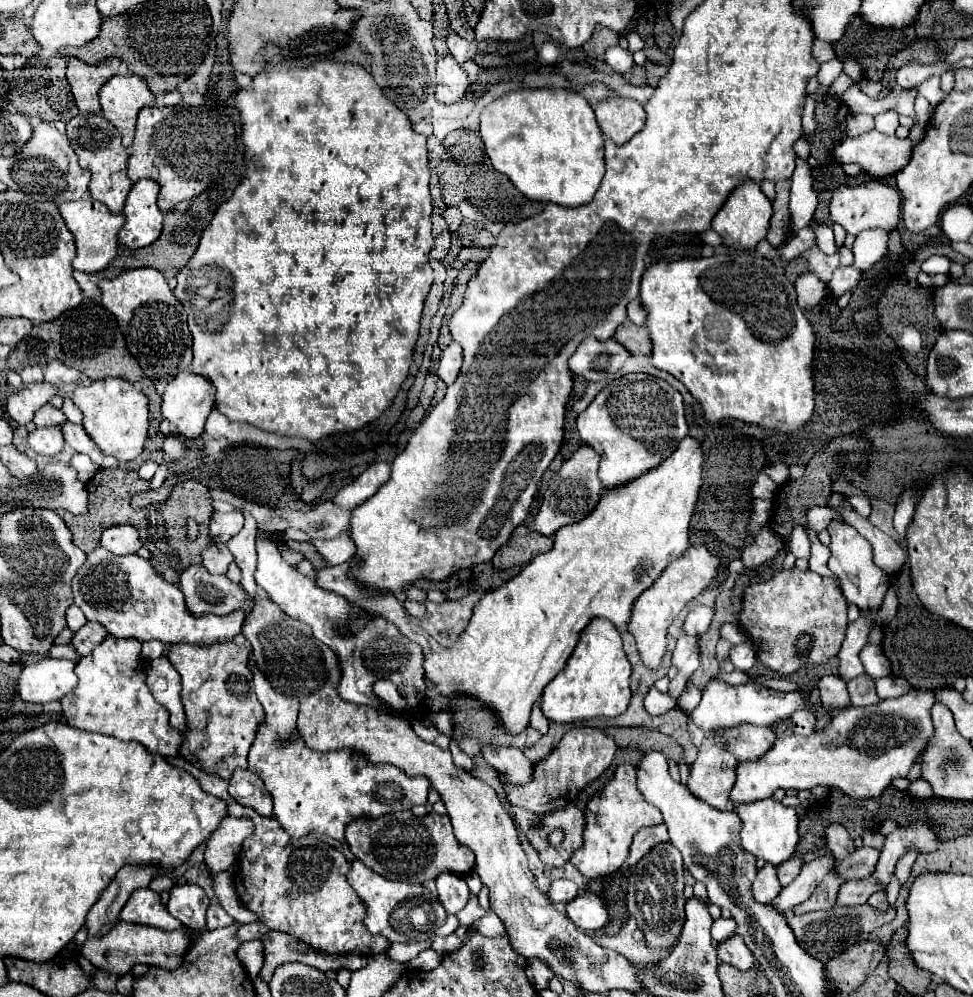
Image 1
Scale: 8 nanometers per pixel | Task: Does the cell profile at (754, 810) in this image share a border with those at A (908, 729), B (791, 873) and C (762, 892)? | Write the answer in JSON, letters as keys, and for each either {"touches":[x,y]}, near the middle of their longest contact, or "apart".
{"A":{"touches":[752,801]},"B":{"touches":[786,860]},"C":{"touches":[771,863]}}

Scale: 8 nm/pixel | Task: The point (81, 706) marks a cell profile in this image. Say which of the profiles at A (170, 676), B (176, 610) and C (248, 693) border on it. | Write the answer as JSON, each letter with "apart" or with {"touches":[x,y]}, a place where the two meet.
{"A":{"touches":[157,701]},"B":{"touches":[127,637]},"C":{"touches":[180,744]}}

